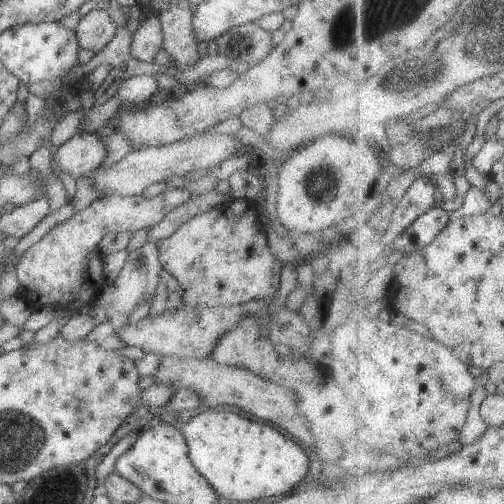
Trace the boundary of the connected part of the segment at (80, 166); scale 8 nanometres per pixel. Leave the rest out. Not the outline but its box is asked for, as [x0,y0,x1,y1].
[53,131,105,182]

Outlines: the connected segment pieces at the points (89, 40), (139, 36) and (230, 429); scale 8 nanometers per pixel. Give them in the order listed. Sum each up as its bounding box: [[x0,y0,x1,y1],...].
[[73,8,116,54],[130,10,163,62],[181,409,309,502]]

